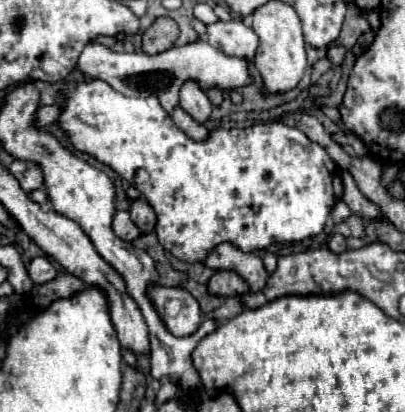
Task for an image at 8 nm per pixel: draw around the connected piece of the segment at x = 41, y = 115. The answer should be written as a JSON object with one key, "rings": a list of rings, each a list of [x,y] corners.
{"rings":[[[53,104],[53,106],[41,106],[39,112],[37,112],[37,118],[39,118],[37,122],[39,122],[39,126],[53,124],[53,122],[57,122],[59,114],[61,114],[61,108],[57,104]]]}

